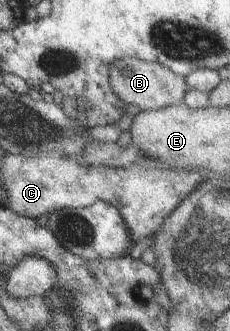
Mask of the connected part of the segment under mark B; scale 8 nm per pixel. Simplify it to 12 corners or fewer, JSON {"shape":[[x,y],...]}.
{"shape":[[111,61],[110,91],[139,111],[178,104],[182,76],[155,62]]}

